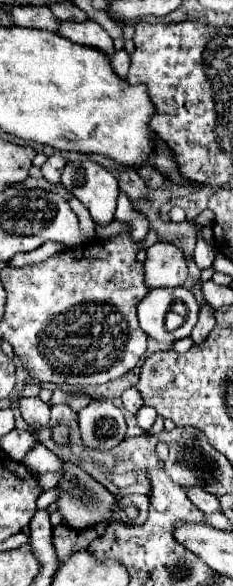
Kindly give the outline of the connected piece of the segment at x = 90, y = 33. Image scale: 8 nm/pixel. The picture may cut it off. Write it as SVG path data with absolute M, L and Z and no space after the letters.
M62 21L60 23L60 35L68 37L70 41L74 41L78 45L100 49L108 57L112 57L112 53L114 53L112 37L108 37L108 33L94 21L84 21L84 23Z

